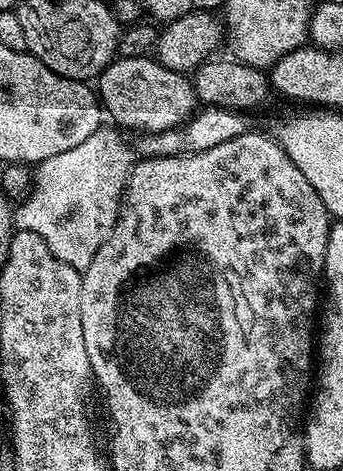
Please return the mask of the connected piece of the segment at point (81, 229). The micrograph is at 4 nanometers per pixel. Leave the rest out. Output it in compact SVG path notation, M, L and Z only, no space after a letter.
M103 126L84 138L80 146L40 162L33 169L30 191L19 203L23 204L19 208L17 205L17 227L23 232L40 234L48 250L73 268L85 270L96 258L96 250L104 246L108 234L112 234L126 179L136 163L131 145L129 148L122 141L121 134L117 127Z

